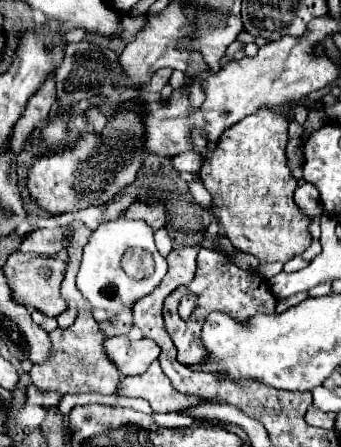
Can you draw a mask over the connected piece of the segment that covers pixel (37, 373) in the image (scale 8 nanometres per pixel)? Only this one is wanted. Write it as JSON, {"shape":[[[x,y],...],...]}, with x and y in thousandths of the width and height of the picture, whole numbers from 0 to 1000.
{"shape":[[[211,494],[199,503],[182,503],[188,512],[199,512],[194,539],[199,548],[188,553],[199,566],[199,602],[194,602],[194,620],[182,629],[182,664],[205,687],[229,691],[229,709],[217,718],[217,727],[205,727],[199,736],[158,736],[147,740],[147,763],[158,776],[158,803],[147,803],[147,812],[129,812],[117,821],[94,821],[88,843],[94,857],[123,870],[123,875],[170,875],[170,879],[299,879],[299,884],[334,884],[340,866],[346,866],[346,826],[334,821],[334,812],[323,812],[323,803],[311,803],[311,790],[299,785],[299,740],[287,732],[287,723],[270,709],[270,696],[258,687],[258,678],[246,673],[240,655],[223,642],[223,615],[229,615],[229,597],[235,597],[235,579],[240,579],[240,557],[258,544],[270,512],[258,512],[240,494]]]}

